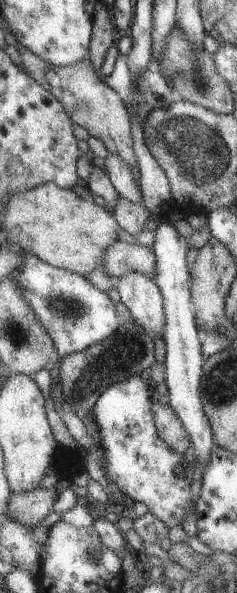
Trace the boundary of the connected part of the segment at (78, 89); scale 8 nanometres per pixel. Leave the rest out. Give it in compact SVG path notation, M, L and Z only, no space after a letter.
M17 45L21 55L22 67L33 76L43 87L47 88L64 105L75 125L83 126L89 133L101 140L111 154L118 155L130 168L139 187L139 169L133 149L131 135L131 119L124 99L104 81L100 72L94 67L89 57L70 66L58 66L47 63L42 57L27 48Z

